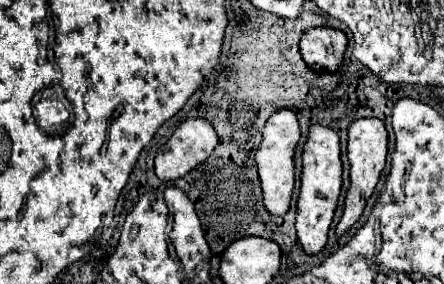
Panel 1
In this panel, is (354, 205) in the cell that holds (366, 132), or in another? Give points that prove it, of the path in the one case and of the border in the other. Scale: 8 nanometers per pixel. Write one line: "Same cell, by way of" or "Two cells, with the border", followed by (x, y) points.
Same cell, by way of (356, 169)

